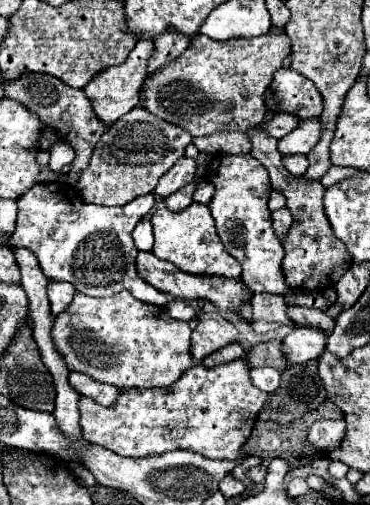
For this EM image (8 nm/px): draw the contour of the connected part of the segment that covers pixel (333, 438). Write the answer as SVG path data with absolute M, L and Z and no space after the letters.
M320 420L308 432L308 442L318 450L334 450L344 440L344 420Z

